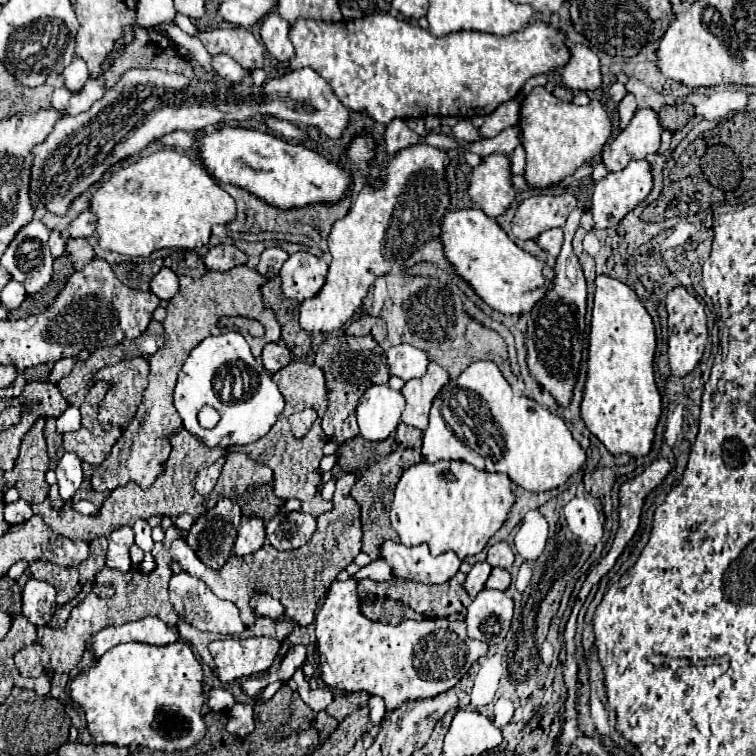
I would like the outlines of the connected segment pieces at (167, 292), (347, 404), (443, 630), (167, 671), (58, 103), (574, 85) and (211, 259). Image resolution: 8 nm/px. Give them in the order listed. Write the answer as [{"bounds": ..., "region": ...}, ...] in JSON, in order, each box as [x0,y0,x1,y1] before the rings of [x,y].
[{"bounds":[150,268,178,300],"region":[[[162,268],[150,282],[150,290],[160,300],[170,300],[178,292],[178,276],[170,268]]]},{"bounds":[314,334,390,442],"region":[[[332,334],[316,350],[314,364],[326,376],[328,408],[322,418],[322,428],[326,436],[336,442],[346,442],[358,436],[358,424],[356,424],[354,410],[356,410],[360,396],[366,392],[366,388],[374,384],[388,384],[390,380],[386,352],[378,346],[376,340],[372,340],[372,336],[356,338],[356,336],[346,336],[346,334]]]},{"bounds":[316,578,488,710],"region":[[[348,578],[346,582],[334,582],[328,590],[328,596],[324,600],[324,606],[320,608],[316,616],[316,656],[318,656],[318,668],[322,674],[324,684],[356,692],[364,690],[368,694],[376,694],[386,702],[386,710],[398,708],[406,700],[420,700],[420,698],[432,698],[438,696],[452,686],[458,684],[458,680],[470,670],[470,666],[486,656],[488,644],[480,640],[472,640],[466,636],[466,624],[464,622],[450,622],[446,618],[428,618],[428,620],[406,620],[398,626],[388,626],[380,622],[372,622],[366,616],[362,616],[358,608],[358,596],[356,596],[356,580]]]},{"bounds":[70,642,206,752],"region":[[[140,642],[120,644],[96,660],[88,672],[78,674],[70,682],[70,694],[72,700],[82,706],[88,732],[96,744],[108,742],[114,746],[146,746],[152,750],[174,752],[194,746],[206,732],[206,724],[200,716],[204,706],[202,668],[186,642],[174,642],[168,646],[150,646]]]},{"bounds":[52,86,70,110],"region":[[[58,86],[58,88],[54,90],[54,96],[52,96],[52,106],[64,110],[64,108],[68,106],[68,98],[70,98],[68,88],[66,88],[66,86]]]},{"bounds":[562,44,602,90],"region":[[[584,44],[570,46],[570,60],[562,68],[562,82],[570,90],[596,90],[602,84],[598,56]]]},{"bounds":[204,244,248,270],"region":[[[218,244],[218,246],[212,246],[204,258],[204,264],[208,270],[230,270],[234,266],[240,266],[240,264],[246,264],[248,256],[238,250],[234,244]]]}]

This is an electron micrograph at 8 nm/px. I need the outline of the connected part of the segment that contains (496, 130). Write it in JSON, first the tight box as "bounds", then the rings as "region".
{"bounds":[480,100,520,138],"region":[[[516,100],[504,102],[504,104],[500,104],[500,108],[496,108],[492,114],[486,116],[486,122],[484,122],[484,126],[480,128],[480,132],[482,132],[482,136],[486,136],[486,138],[494,138],[494,136],[498,136],[504,128],[516,126],[516,124],[518,124],[518,118],[520,118],[520,104],[518,104]]]}

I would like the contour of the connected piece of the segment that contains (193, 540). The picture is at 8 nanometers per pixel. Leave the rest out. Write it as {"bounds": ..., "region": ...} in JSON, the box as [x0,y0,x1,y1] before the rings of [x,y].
{"bounds":[186,498,240,568],"region":[[[220,498],[214,508],[196,518],[186,542],[206,566],[220,568],[232,556],[238,526],[240,506],[230,498]]]}

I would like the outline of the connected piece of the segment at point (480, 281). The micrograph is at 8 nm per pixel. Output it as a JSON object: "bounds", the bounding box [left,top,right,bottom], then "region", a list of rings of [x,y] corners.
{"bounds":[442,208,554,316],"region":[[[468,208],[468,210],[452,210],[444,218],[442,224],[442,244],[446,258],[454,264],[456,272],[472,284],[476,294],[494,310],[502,314],[522,316],[528,314],[534,304],[542,298],[536,298],[538,290],[550,290],[554,280],[554,268],[524,252],[520,246],[516,246],[508,234],[500,228],[496,218],[486,216],[480,208]]]}

